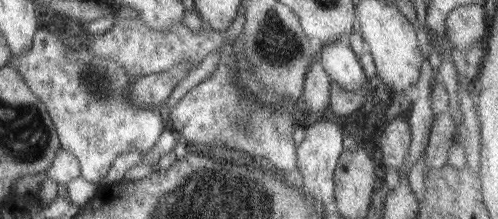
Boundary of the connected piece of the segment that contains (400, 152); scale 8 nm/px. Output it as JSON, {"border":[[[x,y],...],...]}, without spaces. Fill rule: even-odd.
{"border":[[[393,120],[393,124],[387,124],[381,138],[383,164],[387,168],[402,168],[407,161],[410,144],[411,133],[408,122]]]}

